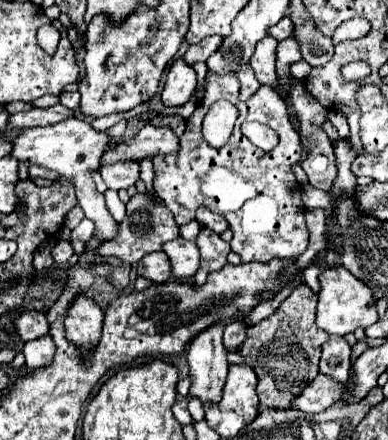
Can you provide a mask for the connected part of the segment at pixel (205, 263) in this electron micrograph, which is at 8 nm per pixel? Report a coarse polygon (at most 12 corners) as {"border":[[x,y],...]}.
{"border":[[200,231],[200,269],[194,283],[226,265],[230,243],[212,231]]}

